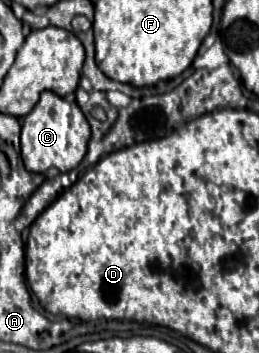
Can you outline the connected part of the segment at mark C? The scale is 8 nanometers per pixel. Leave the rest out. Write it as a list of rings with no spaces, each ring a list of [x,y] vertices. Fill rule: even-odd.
[[[44,92],[34,110],[28,116],[24,116],[22,136],[20,136],[20,146],[22,146],[20,156],[28,172],[44,174],[50,168],[56,168],[60,172],[70,172],[86,156],[88,140],[90,140],[90,126],[78,104],[68,102],[66,98],[60,98],[54,92]]]

